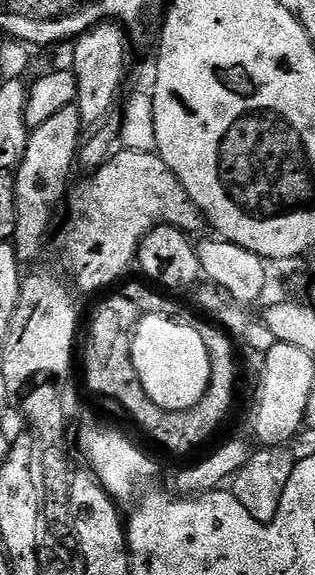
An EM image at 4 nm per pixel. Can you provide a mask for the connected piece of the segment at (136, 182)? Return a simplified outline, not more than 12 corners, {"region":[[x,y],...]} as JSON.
{"region":[[117,149],[71,187],[64,262],[86,293],[156,226],[202,215],[153,152]]}

